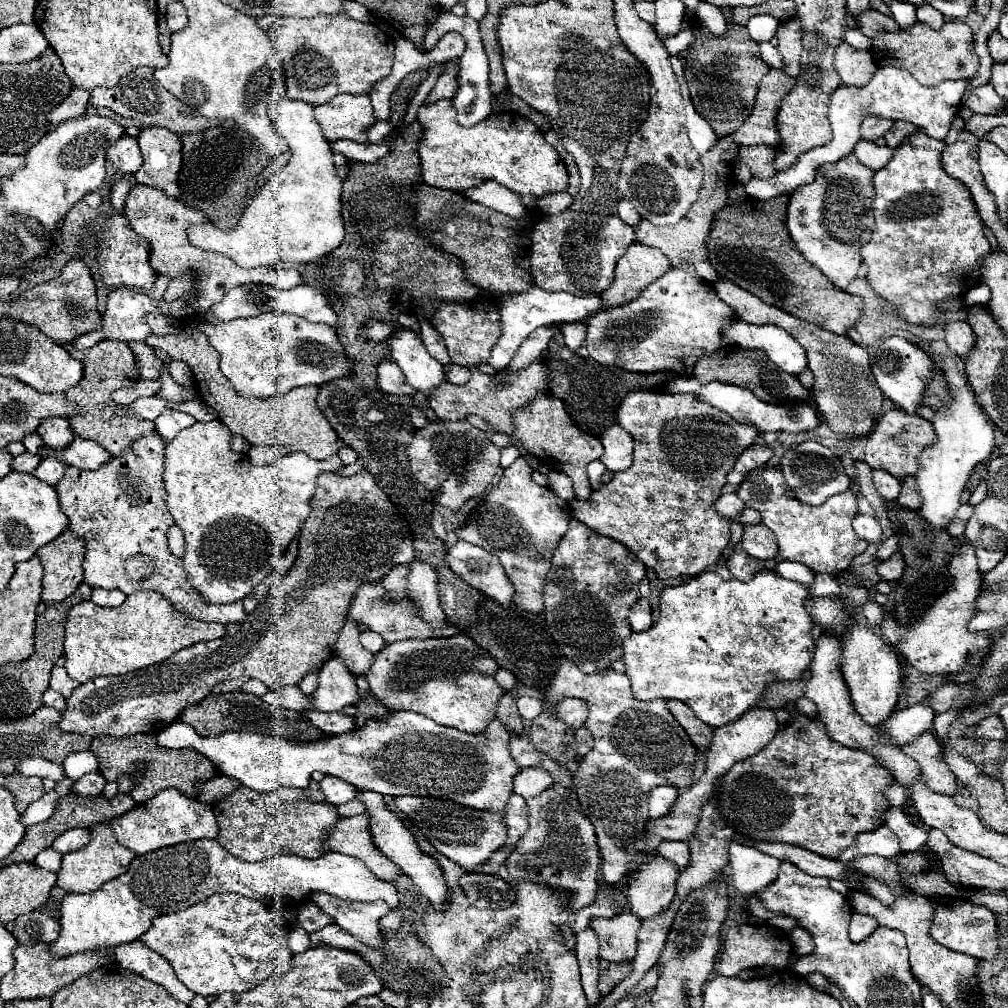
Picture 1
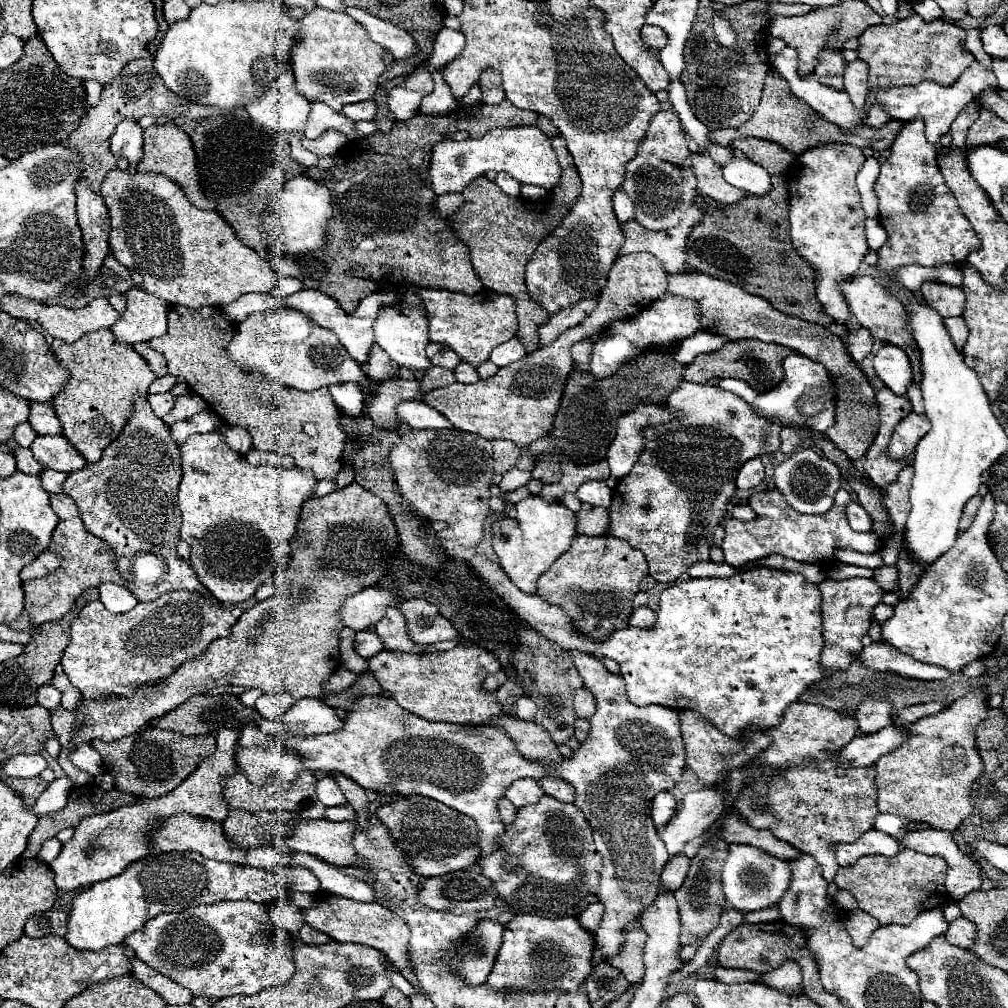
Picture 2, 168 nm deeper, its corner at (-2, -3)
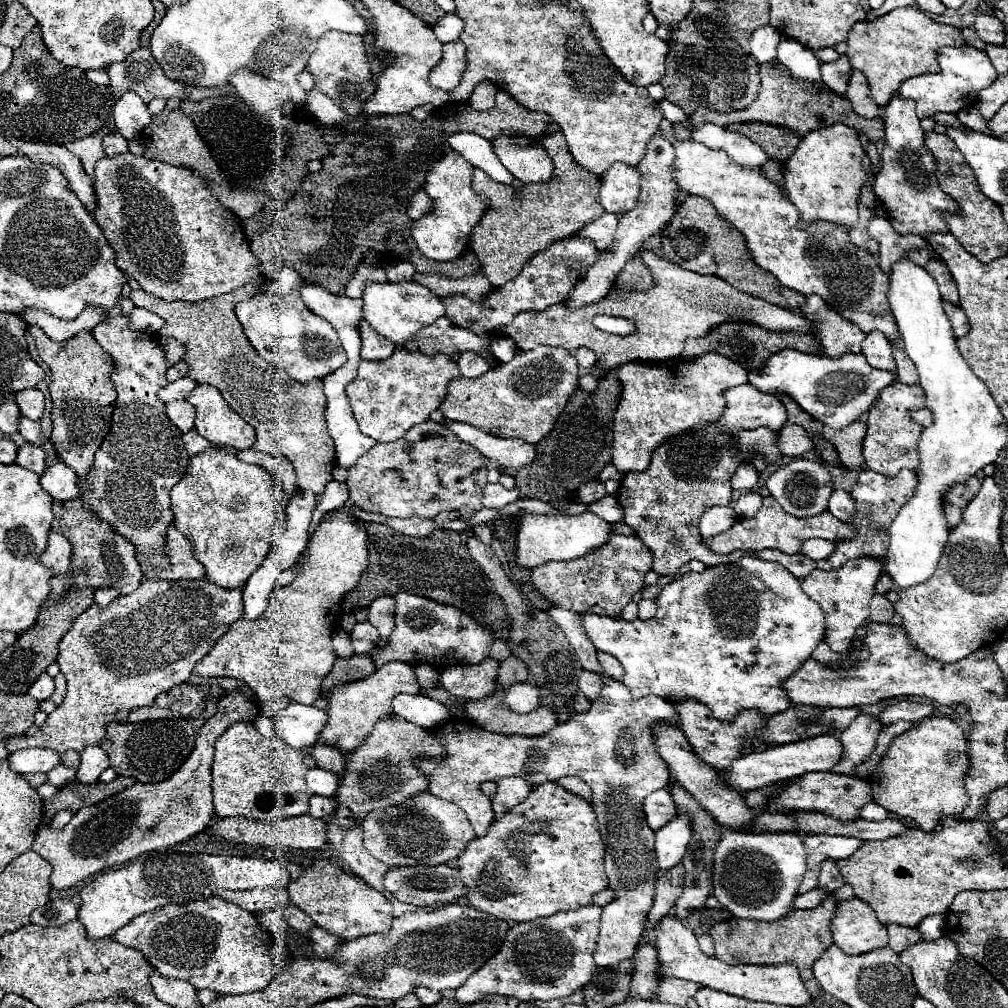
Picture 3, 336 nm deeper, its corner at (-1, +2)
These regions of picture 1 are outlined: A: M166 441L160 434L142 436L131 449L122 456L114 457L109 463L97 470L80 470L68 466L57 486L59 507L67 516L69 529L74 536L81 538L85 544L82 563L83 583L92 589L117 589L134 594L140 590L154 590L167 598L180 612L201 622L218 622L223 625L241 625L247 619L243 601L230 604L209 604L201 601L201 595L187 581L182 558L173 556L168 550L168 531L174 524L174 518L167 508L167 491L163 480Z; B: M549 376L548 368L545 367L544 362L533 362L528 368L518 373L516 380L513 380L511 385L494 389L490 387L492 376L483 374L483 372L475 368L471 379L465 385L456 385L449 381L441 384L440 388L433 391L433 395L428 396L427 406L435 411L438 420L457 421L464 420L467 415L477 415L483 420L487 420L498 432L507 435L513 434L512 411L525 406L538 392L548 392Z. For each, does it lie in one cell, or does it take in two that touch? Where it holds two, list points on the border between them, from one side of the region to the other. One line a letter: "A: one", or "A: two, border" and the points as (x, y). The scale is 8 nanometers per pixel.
A: one
B: one

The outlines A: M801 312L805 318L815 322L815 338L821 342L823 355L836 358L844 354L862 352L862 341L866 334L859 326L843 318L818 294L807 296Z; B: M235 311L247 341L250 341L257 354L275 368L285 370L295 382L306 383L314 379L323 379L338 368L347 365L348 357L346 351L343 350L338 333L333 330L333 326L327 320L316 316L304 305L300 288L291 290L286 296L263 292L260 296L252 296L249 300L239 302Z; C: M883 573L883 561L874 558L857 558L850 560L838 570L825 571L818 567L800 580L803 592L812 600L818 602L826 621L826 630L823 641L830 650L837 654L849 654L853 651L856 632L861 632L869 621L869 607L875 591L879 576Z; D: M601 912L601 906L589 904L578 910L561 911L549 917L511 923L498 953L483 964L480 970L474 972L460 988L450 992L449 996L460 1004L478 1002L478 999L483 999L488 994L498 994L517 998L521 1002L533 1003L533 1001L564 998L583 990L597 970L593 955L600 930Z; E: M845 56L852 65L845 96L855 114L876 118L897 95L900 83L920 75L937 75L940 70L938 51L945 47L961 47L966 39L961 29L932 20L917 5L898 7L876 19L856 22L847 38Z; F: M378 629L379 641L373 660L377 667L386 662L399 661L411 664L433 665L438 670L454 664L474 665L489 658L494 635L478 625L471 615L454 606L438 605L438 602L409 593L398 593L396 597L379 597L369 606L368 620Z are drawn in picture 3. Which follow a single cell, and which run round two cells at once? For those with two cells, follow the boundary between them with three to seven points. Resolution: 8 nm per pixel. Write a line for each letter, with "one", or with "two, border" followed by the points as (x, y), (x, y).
A: one
B: one
C: one
D: one
E: two, border (852, 69), (858, 69), (865, 76), (870, 96), (882, 109)
F: two, border (395, 597), (393, 630), (387, 638), (387, 644), (377, 649)

